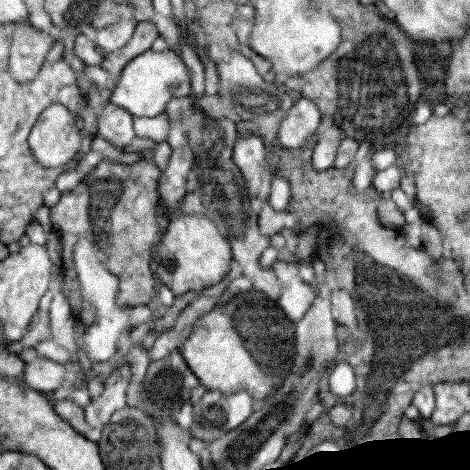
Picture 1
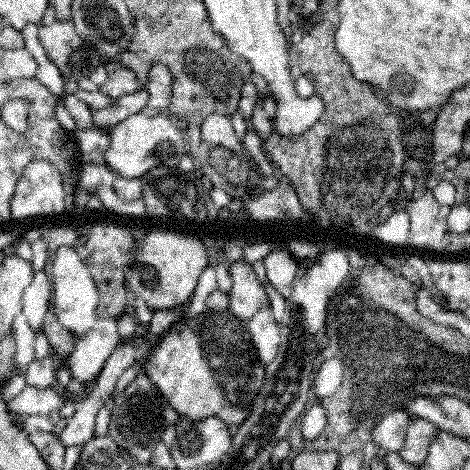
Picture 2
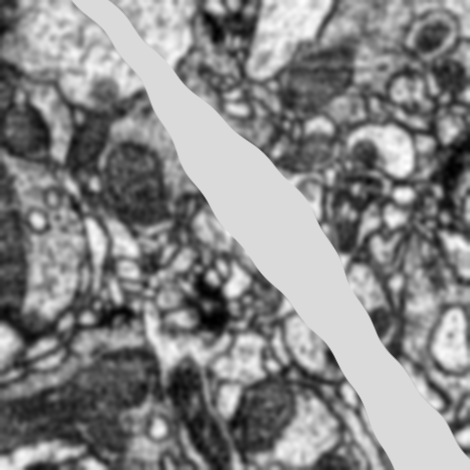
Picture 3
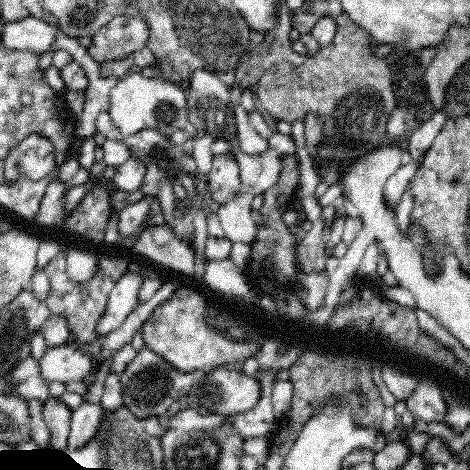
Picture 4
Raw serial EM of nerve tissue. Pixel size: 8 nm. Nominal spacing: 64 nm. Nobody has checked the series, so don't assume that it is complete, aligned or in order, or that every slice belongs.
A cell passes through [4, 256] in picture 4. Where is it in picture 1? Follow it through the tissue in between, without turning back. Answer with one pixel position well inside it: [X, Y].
[13, 287]

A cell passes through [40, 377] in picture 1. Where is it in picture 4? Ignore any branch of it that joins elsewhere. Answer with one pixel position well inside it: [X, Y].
[67, 363]

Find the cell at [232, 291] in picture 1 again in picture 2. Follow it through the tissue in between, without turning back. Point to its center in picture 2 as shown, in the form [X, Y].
[217, 301]

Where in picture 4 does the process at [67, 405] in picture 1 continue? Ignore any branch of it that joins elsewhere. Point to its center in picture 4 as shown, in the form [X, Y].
[56, 415]

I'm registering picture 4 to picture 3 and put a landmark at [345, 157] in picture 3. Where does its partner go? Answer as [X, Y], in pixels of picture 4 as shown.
[185, 124]

